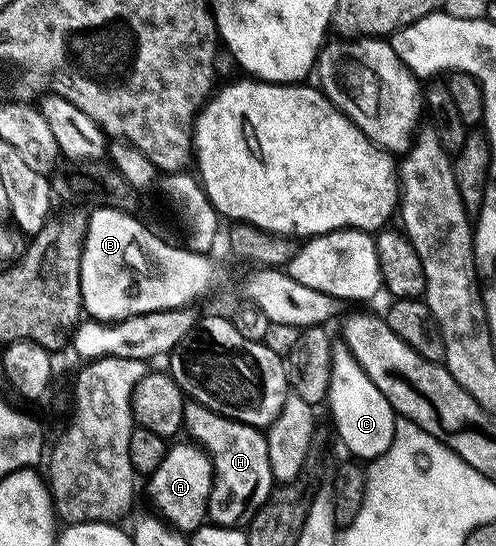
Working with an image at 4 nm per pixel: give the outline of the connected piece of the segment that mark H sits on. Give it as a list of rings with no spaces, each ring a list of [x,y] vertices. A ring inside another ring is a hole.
[[[192,402],[185,407],[183,426],[194,436],[190,437],[204,448],[213,463],[213,492],[209,496],[208,519],[224,528],[236,528],[252,520],[275,487],[271,458],[267,458],[265,432]]]

